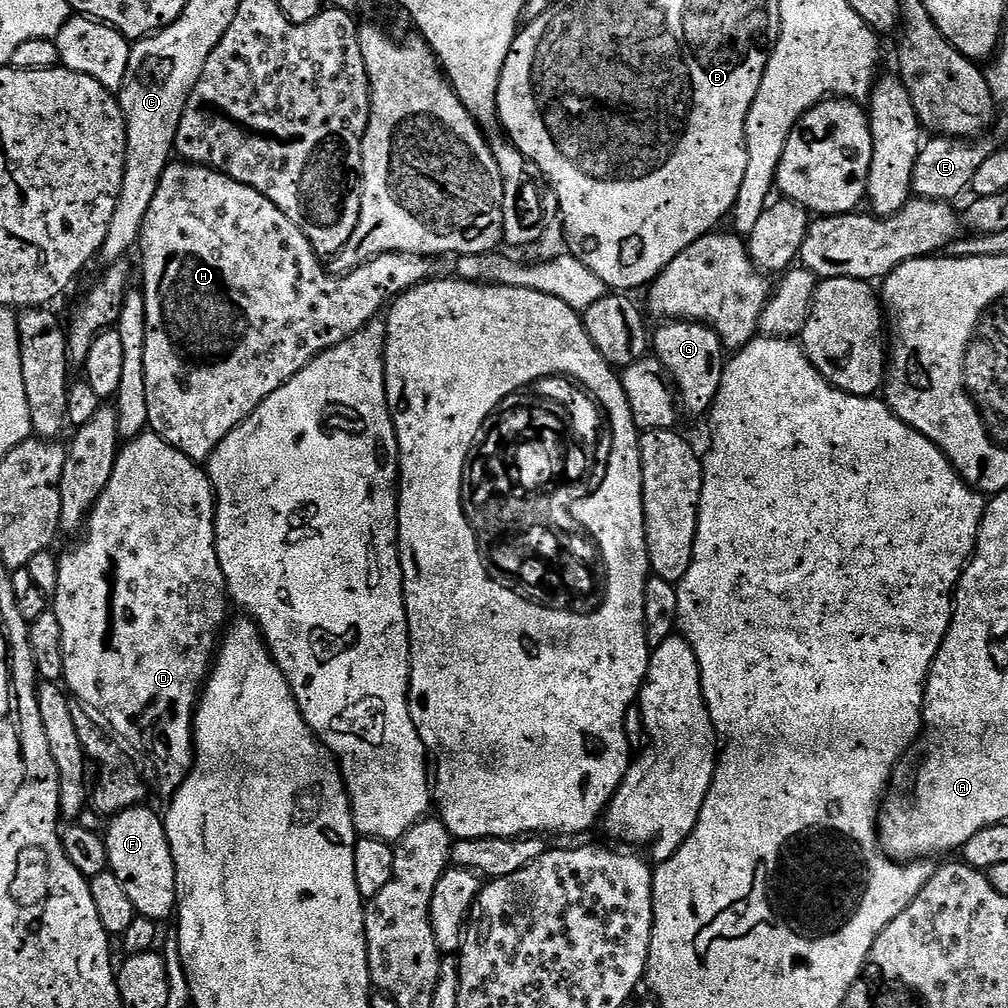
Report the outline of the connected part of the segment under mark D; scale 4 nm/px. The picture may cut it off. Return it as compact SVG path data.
M145 430L141 436L135 436L121 447L114 474L110 474L110 482L106 485L106 490L102 490L102 498L98 498L80 538L65 556L59 557L58 590L54 593L54 610L58 614L58 623L62 625L63 683L75 699L99 714L103 723L125 745L133 744L152 763L152 768L160 779L161 790L165 794L171 794L183 786L184 779L192 770L192 719L196 717L196 702L216 659L218 645L229 619L228 583L224 580L216 553L216 493L212 491L212 482L208 479L207 471L197 461L186 458L182 450L174 450L174 446L170 446L170 442L166 442L156 432Z

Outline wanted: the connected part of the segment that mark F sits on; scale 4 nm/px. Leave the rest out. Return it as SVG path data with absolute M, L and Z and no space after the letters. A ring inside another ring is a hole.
M137 806L117 812L107 821L108 832L105 831L103 837L108 851L108 867L118 882L122 882L137 913L163 922L176 910L176 867L161 813L148 807Z

